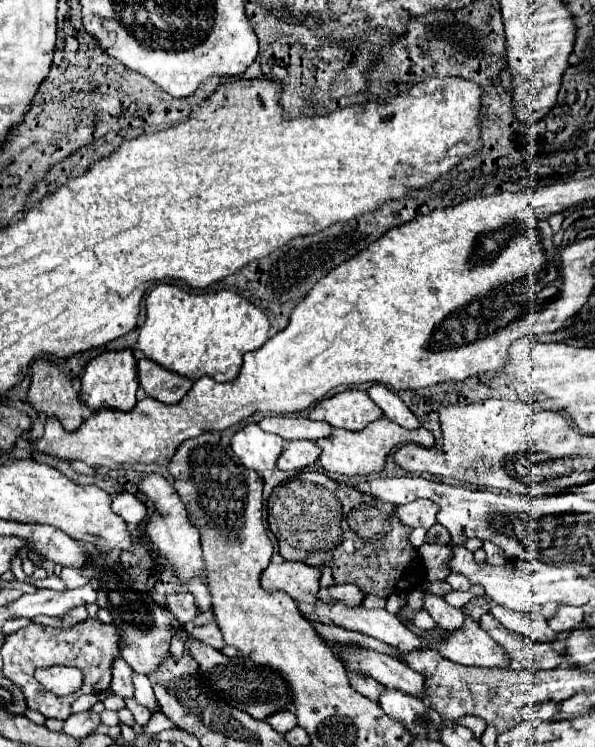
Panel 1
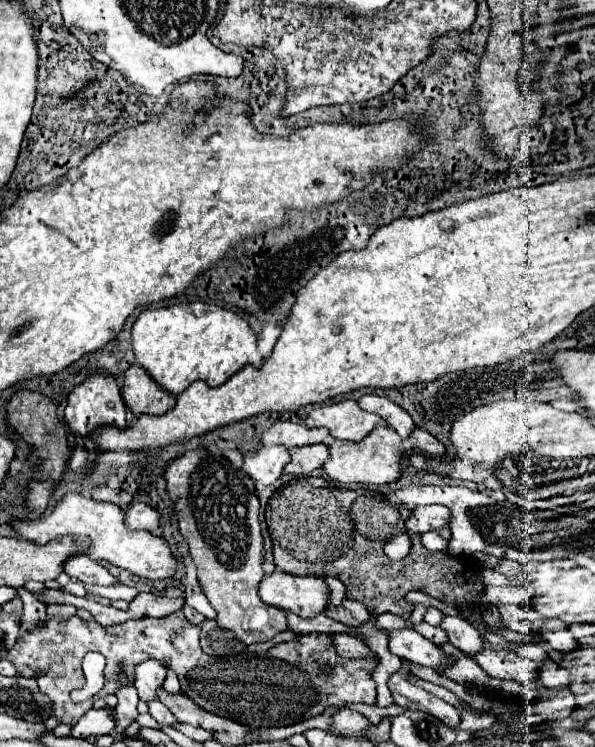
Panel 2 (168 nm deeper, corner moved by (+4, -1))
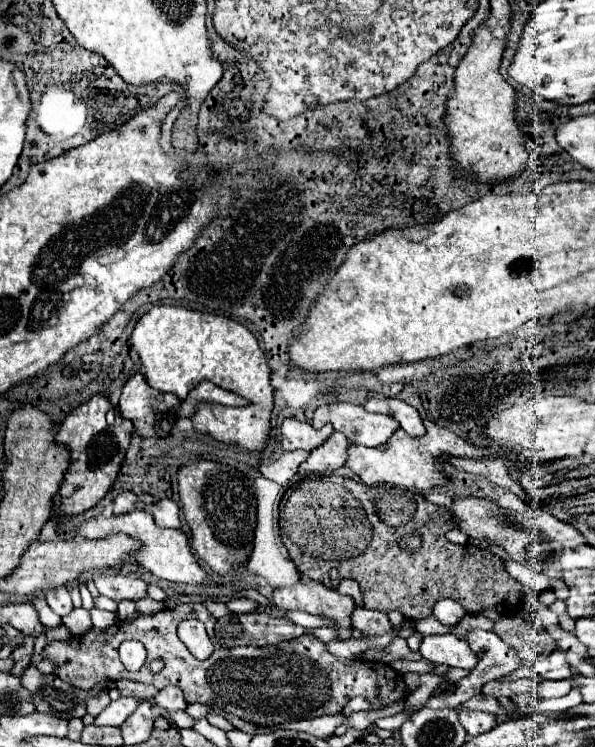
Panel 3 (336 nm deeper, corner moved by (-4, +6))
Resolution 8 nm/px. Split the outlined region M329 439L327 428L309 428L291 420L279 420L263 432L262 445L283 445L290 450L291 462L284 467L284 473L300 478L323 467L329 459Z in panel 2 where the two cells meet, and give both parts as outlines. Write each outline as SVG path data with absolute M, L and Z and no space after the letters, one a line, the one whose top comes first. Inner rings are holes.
M283 420L274 423L262 434L262 445L278 446L288 450L304 445L315 445L316 443L327 443L330 433L327 428L309 428L304 424L295 423L291 420Z
M328 443L304 445L290 450L291 462L284 467L284 473L296 478L307 477L309 473L323 467L329 459Z

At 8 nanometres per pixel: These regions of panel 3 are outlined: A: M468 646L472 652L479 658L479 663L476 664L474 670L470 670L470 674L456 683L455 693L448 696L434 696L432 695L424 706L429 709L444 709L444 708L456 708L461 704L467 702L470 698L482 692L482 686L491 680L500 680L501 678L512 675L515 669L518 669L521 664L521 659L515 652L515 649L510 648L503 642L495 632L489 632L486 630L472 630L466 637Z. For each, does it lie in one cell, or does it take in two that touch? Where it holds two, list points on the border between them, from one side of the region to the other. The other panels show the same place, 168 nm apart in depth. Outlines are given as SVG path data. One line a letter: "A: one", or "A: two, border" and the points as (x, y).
A: one

